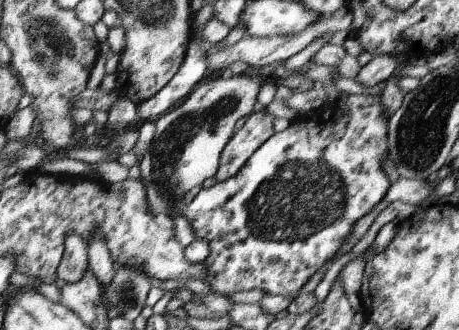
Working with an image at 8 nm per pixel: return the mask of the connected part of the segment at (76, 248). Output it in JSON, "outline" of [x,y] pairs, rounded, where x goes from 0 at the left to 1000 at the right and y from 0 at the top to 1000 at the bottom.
{"outline":[[[148,715],[122,836],[144,861],[166,861],[192,824],[192,733],[174,715]]]}

